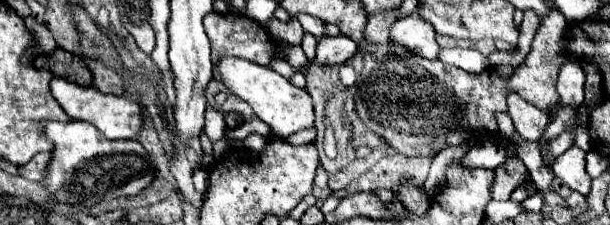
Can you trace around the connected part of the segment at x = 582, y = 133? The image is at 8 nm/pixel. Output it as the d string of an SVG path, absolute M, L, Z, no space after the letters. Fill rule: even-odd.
M576 128L577 136L575 136L574 145L581 148L583 151L588 153L589 150L592 149L592 145L590 145L590 137L588 134L588 130L585 128Z

